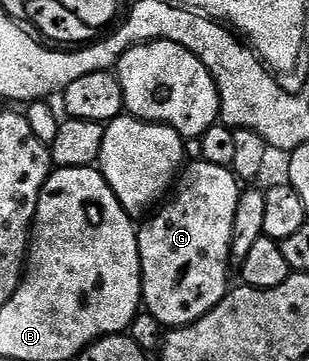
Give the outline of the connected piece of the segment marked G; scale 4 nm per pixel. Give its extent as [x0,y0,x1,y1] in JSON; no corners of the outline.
[139,161,241,328]

